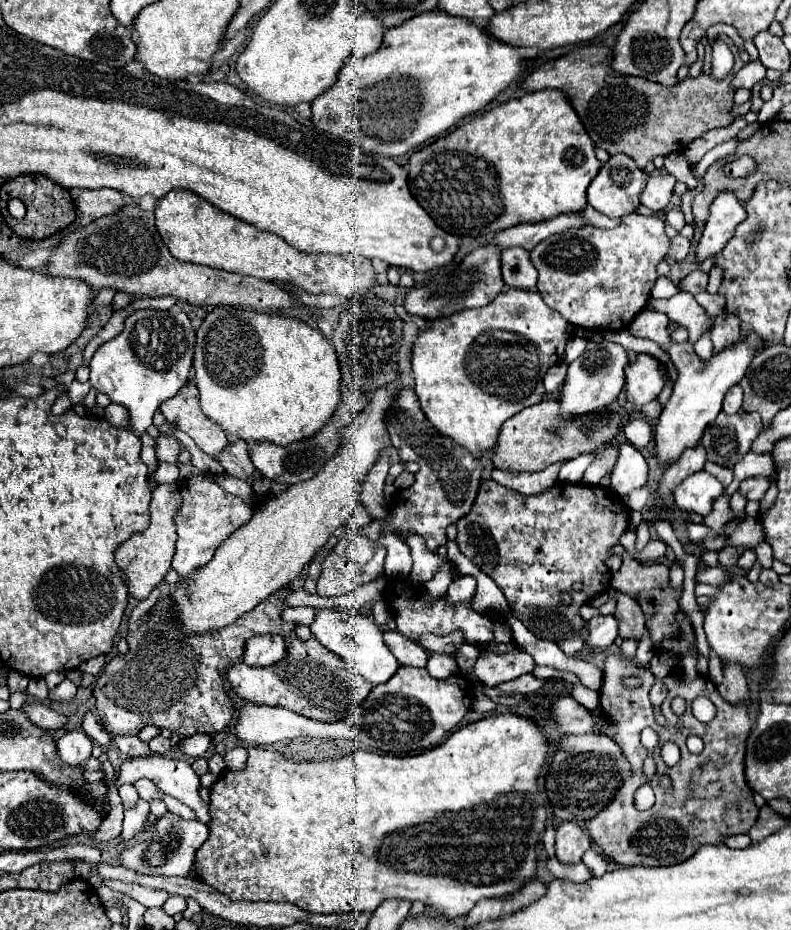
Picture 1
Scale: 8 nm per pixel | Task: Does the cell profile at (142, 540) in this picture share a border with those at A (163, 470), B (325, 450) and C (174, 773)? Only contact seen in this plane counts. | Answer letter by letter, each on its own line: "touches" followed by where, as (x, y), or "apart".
A: touches (165, 482)
B: apart
C: apart

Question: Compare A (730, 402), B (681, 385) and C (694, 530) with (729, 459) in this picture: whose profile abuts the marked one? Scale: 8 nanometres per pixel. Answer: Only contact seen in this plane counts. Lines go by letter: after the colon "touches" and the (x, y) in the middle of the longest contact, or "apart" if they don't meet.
A: touches (730, 414)
B: touches (708, 425)
C: apart

